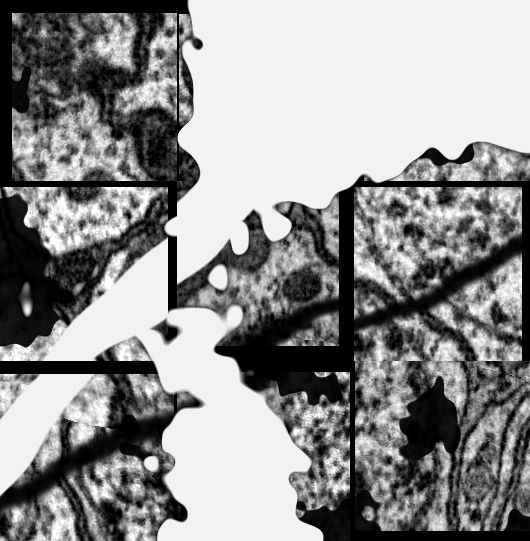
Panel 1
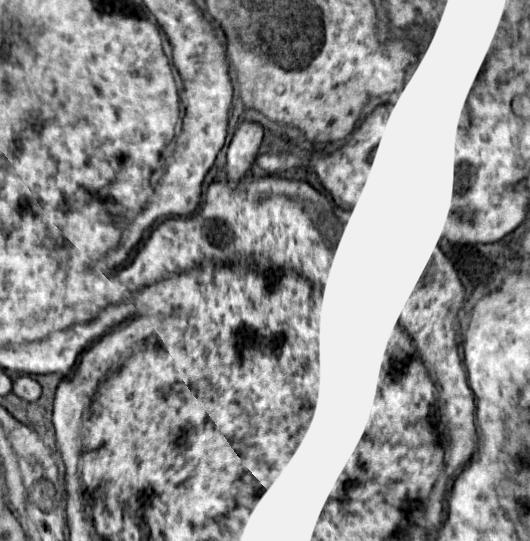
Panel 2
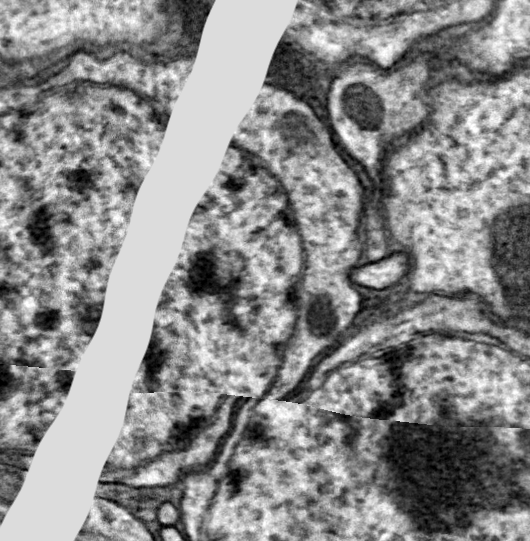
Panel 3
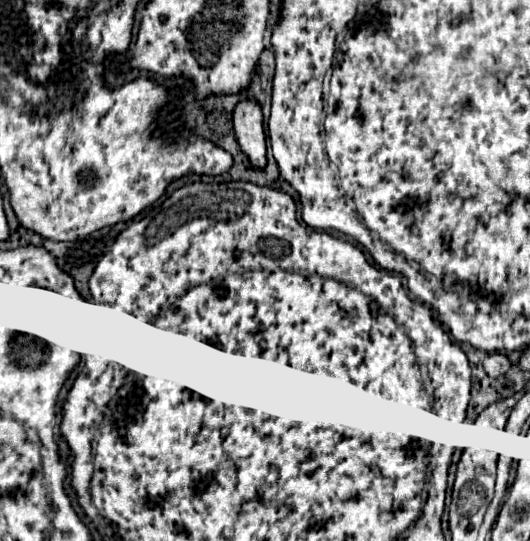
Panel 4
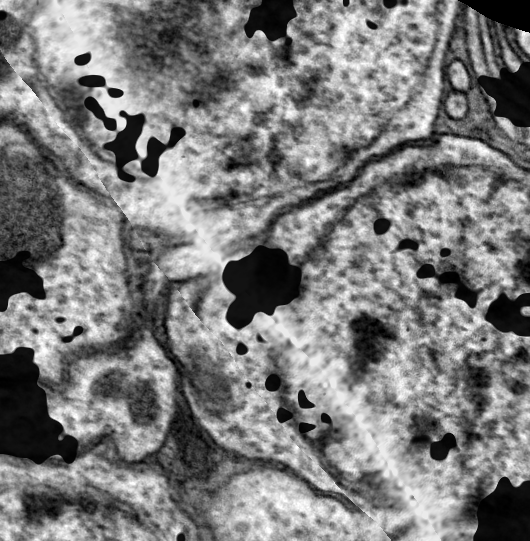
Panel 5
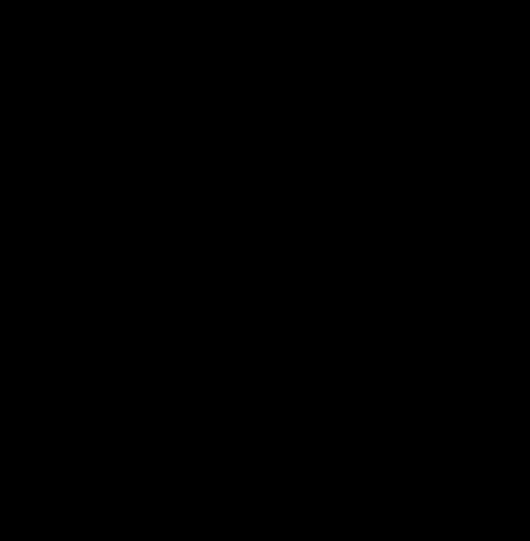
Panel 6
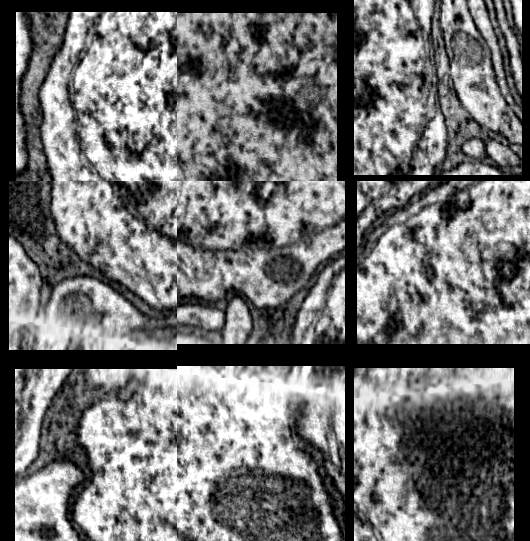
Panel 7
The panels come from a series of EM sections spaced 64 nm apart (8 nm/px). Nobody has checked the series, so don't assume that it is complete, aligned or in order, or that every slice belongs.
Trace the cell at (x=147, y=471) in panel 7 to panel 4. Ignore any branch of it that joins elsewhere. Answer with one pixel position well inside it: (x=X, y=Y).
(x=207, y=17)

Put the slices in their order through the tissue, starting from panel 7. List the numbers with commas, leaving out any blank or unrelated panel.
7, 3, 5, 2, 1, 4

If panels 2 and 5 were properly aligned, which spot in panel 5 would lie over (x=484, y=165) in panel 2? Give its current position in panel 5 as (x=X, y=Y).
(x=90, y=407)

